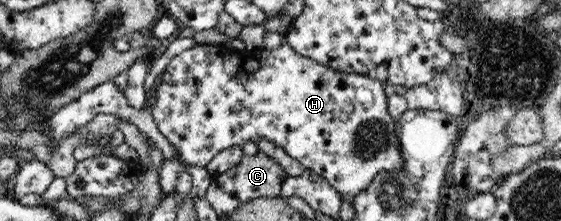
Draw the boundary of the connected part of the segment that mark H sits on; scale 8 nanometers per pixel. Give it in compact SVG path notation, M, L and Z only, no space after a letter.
M287 40L283 45L274 51L265 49L263 47L257 48L254 51L245 49L237 51L229 49L227 45L211 45L211 44L196 44L190 49L182 51L179 55L174 56L168 63L167 69L160 75L154 86L152 93L153 104L151 107L151 115L153 120L157 122L159 132L167 138L167 142L171 143L173 150L175 150L175 157L173 159L165 159L161 169L159 169L159 185L162 193L171 195L175 190L177 183L177 174L186 171L184 167L189 164L191 166L199 166L205 168L208 163L223 149L227 149L233 145L242 147L247 141L257 142L261 138L268 139L278 146L283 147L285 151L293 157L298 159L308 170L313 170L317 175L323 176L326 180L341 194L345 205L351 205L355 195L359 191L365 191L375 175L386 171L387 173L397 173L403 171L403 156L401 156L401 148L399 148L399 138L395 132L396 118L389 114L387 109L388 97L385 94L384 84L371 75L359 75L355 73L347 74L346 72L335 71L323 63L319 63L314 59L303 57L299 55L290 45Z

